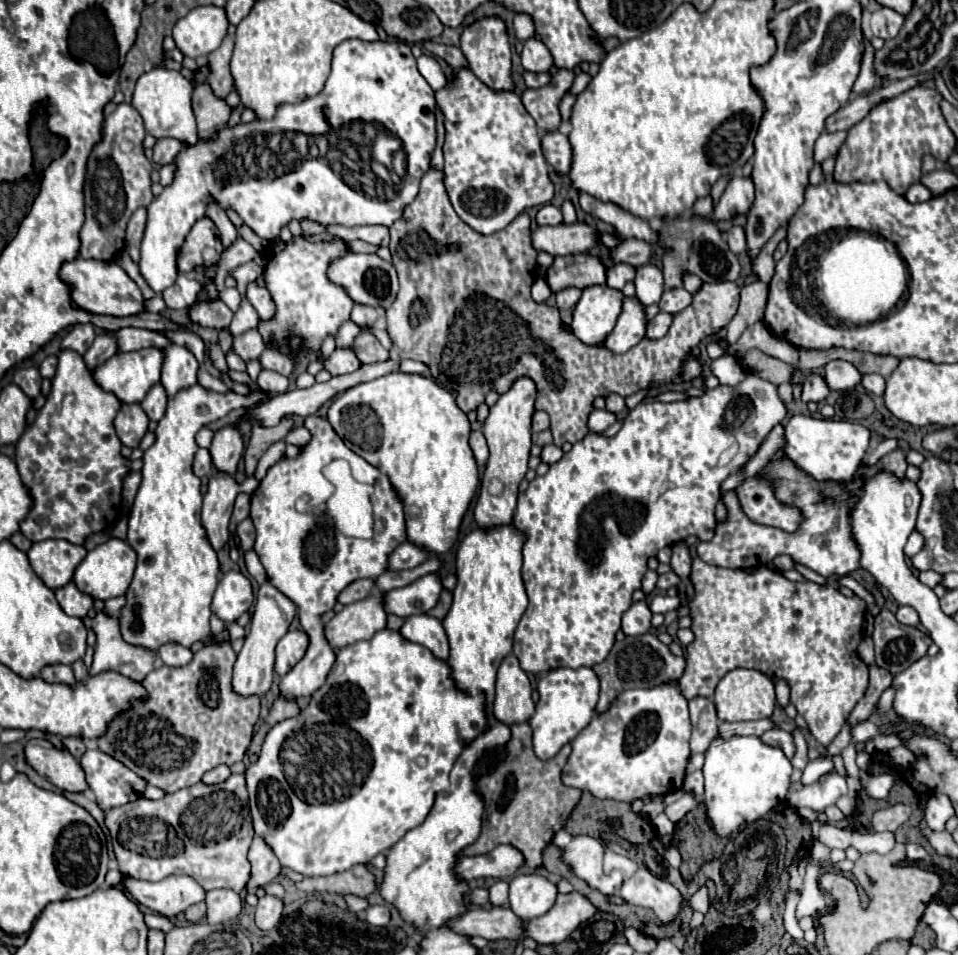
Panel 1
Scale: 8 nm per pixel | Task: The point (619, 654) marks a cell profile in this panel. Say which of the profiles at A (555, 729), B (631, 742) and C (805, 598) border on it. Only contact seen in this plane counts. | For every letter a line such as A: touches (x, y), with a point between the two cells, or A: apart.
A: touches (599, 688)
B: touches (634, 688)
C: touches (684, 667)

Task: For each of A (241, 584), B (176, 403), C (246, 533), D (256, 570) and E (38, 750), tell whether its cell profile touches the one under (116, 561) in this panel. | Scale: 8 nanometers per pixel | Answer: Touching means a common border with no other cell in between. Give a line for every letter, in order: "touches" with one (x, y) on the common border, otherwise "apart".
A: apart
B: touches (135, 565)
C: apart
D: apart
E: apart

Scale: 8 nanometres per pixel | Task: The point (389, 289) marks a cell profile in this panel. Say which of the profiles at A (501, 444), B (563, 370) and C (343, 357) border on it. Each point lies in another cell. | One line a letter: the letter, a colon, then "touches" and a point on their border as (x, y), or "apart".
A: apart
B: touches (397, 282)
C: apart

